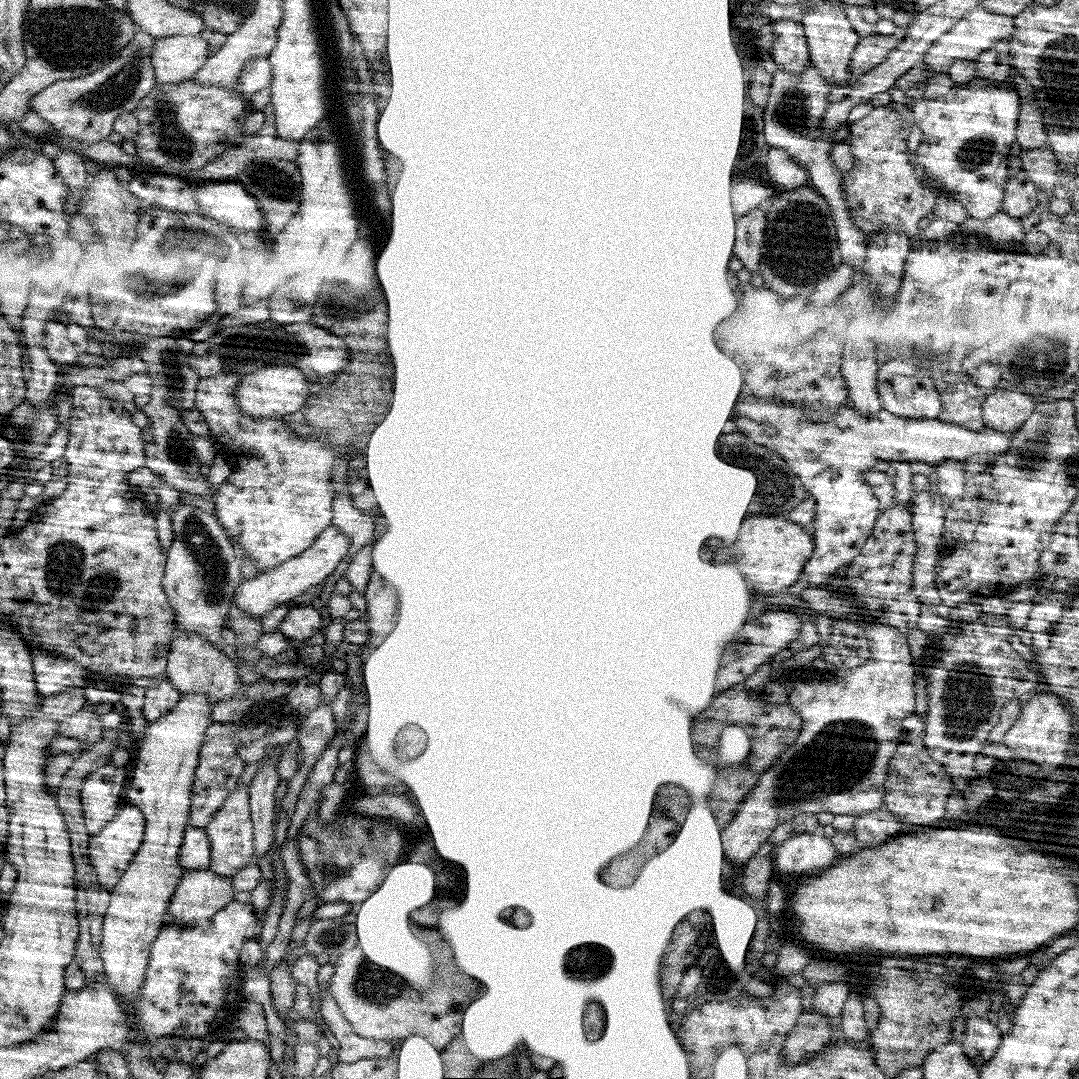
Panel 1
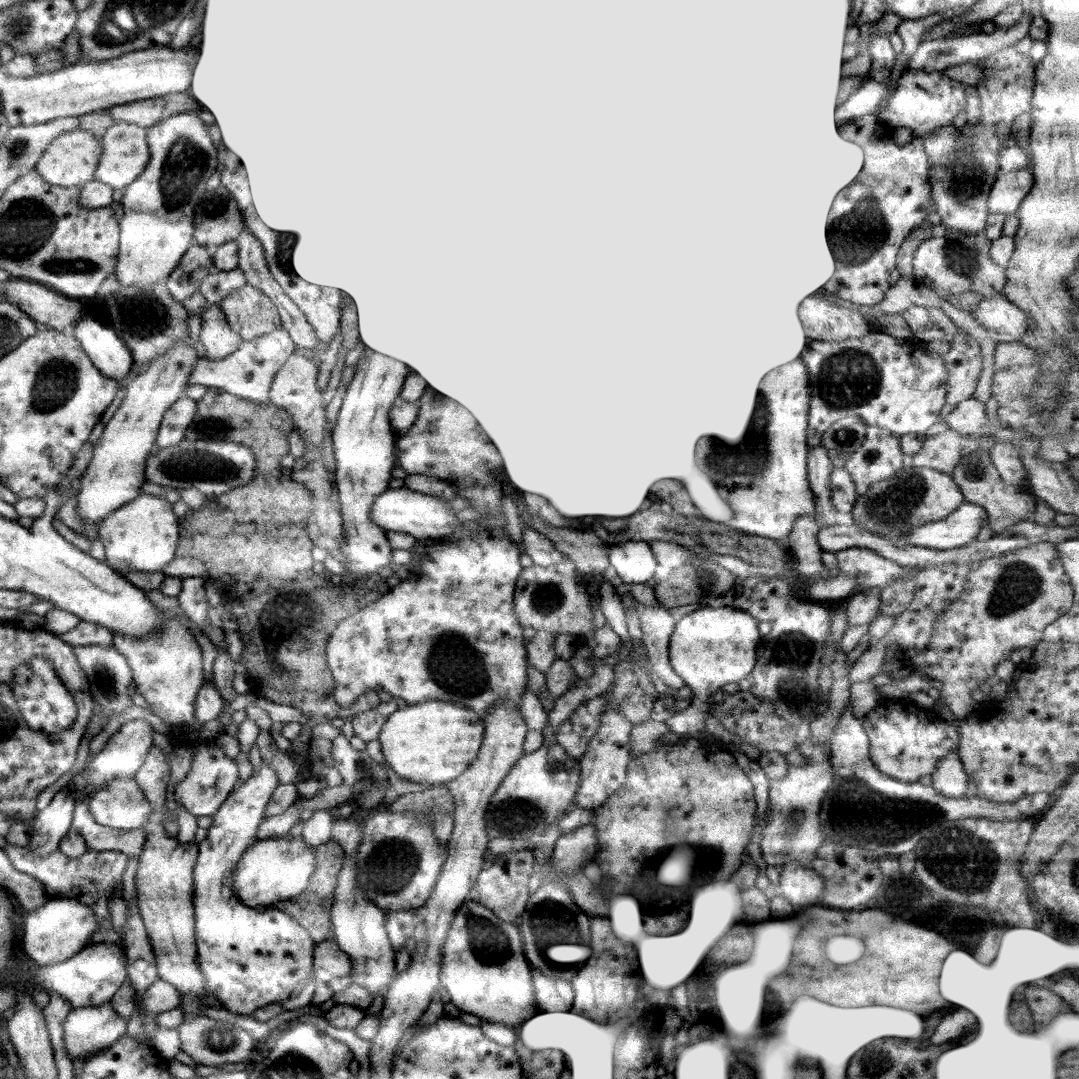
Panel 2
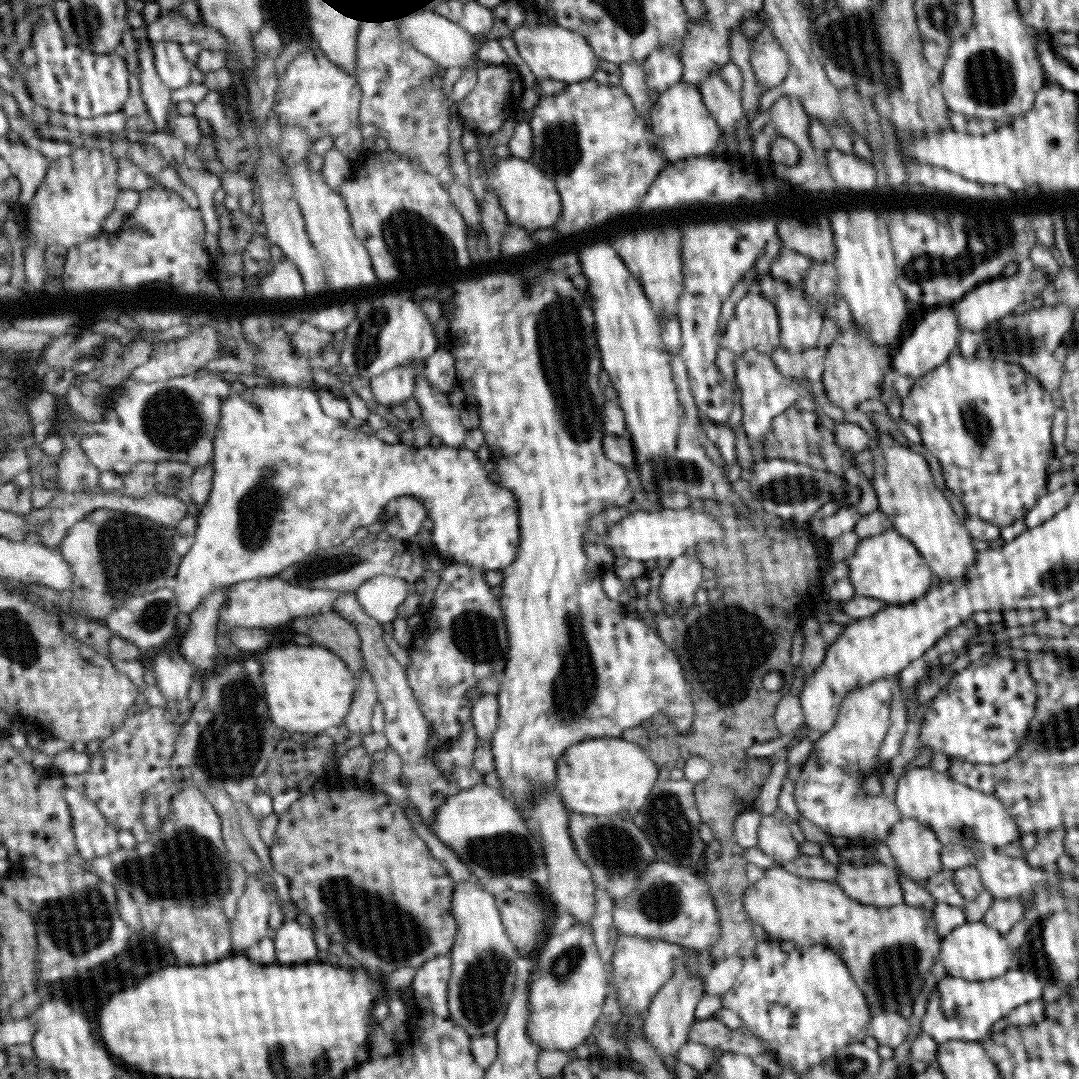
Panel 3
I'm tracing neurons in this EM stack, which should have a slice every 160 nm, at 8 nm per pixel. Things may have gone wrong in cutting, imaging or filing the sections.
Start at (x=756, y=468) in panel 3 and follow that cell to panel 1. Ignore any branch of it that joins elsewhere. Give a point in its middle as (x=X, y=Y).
(x=236, y=351)

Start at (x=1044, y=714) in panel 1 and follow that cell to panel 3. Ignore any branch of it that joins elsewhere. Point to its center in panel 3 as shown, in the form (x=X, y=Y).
(x=96, y=837)

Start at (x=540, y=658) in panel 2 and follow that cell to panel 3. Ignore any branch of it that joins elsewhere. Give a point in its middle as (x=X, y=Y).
(x=486, y=715)

